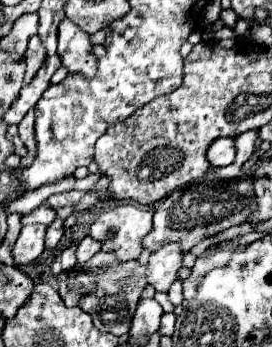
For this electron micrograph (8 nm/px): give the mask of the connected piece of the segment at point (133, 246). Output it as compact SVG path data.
M118 204L90 226L90 236L102 240L102 248L114 252L120 260L136 260L142 252L142 240L150 230L152 212L132 204Z

